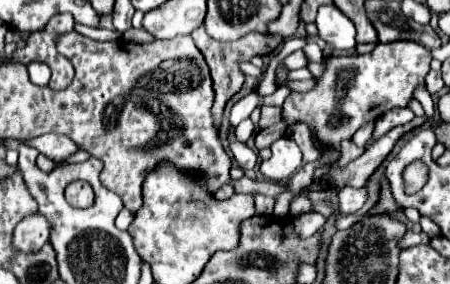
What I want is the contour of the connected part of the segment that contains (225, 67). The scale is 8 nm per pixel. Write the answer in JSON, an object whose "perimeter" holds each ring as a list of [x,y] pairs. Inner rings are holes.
{"perimeter":[[[201,26],[199,30],[193,30],[191,38],[195,40],[197,48],[203,52],[209,68],[211,68],[211,78],[213,78],[213,90],[215,90],[215,102],[213,102],[213,118],[215,118],[215,126],[217,130],[221,128],[221,120],[223,120],[223,110],[225,110],[225,104],[231,100],[233,94],[237,94],[243,86],[243,72],[239,68],[241,62],[249,62],[253,56],[263,56],[267,50],[275,50],[279,44],[281,44],[281,36],[275,36],[275,34],[247,34],[245,38],[237,40],[237,42],[217,42],[213,40],[205,28]]]}

